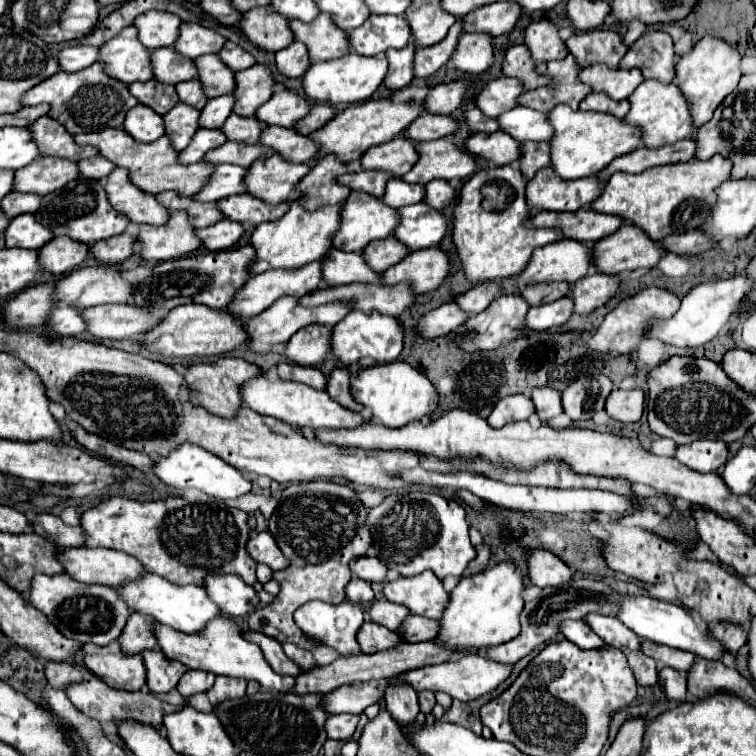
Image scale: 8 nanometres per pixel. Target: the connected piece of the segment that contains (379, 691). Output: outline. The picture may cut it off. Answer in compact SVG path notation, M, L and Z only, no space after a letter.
M388 680L384 682L352 682L346 686L340 686L338 690L332 690L328 694L322 696L322 708L328 714L362 714L370 704L374 704L376 700L380 700L384 696L384 688L388 686Z

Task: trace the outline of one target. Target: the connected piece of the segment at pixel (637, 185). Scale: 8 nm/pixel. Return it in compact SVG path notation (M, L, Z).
M720 154L704 162L694 158L682 164L654 166L640 174L614 172L592 208L630 220L632 224L640 226L652 240L658 242L670 234L684 234L702 226L702 222L708 220L714 202L718 200L716 188L730 178L730 172L732 162Z

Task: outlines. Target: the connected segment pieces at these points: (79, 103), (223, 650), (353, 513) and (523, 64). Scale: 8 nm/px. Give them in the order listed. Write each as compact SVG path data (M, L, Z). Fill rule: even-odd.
M96 62L80 72L58 72L54 74L54 78L48 78L46 82L40 82L32 90L28 90L22 98L22 104L50 104L48 116L58 120L66 130L70 130L70 134L88 134L106 128L122 128L128 110L134 108L138 100L130 94L128 84L110 78L104 68L106 64Z
M218 614L202 632L198 634L184 634L178 632L170 626L158 624L156 626L156 636L158 636L158 648L166 654L170 660L178 660L186 664L188 668L194 670L206 670L214 672L216 676L232 676L232 678L244 678L244 680L256 680L260 682L262 688L266 690L276 690L276 692L288 692L292 684L284 684L284 676L276 674L272 666L266 662L260 646L254 646L242 636L242 628L238 626L236 620L226 618Z
M330 480L290 484L274 510L270 532L286 558L290 558L290 566L274 572L274 578L280 582L280 594L272 604L250 614L250 630L264 632L280 642L294 642L300 648L312 648L310 638L300 632L292 614L310 600L340 604L346 598L344 588L352 578L350 560L364 556L372 548L372 532L366 526L366 506L358 494L344 484Z
M516 44L516 46L508 48L504 64L502 64L502 72L506 76L522 80L526 90L534 90L538 86L550 84L550 76L536 72L534 60L530 58L530 48L526 44Z

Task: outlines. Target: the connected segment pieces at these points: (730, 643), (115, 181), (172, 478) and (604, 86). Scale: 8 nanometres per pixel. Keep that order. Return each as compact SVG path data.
M716 622L710 626L710 632L714 638L718 638L728 652L736 654L740 646L744 646L748 642L748 634L744 626L738 626L734 622Z
M116 168L106 178L106 192L112 208L126 214L132 222L154 224L154 226L160 226L162 222L166 222L168 210L158 202L156 196L144 190L138 190L138 186L130 182L128 170Z
M184 442L182 446L178 446L176 450L172 450L166 456L156 454L152 470L164 484L168 484L172 488L178 488L178 490L198 488L204 494L214 496L214 498L238 498L242 494L248 494L252 488L252 484L234 466L222 462L208 450L202 450L200 446L194 446L190 442Z
M602 64L586 66L580 72L580 80L592 86L594 92L606 92L614 100L628 98L632 90L644 82L640 70L622 70L622 68L610 70L608 66Z

